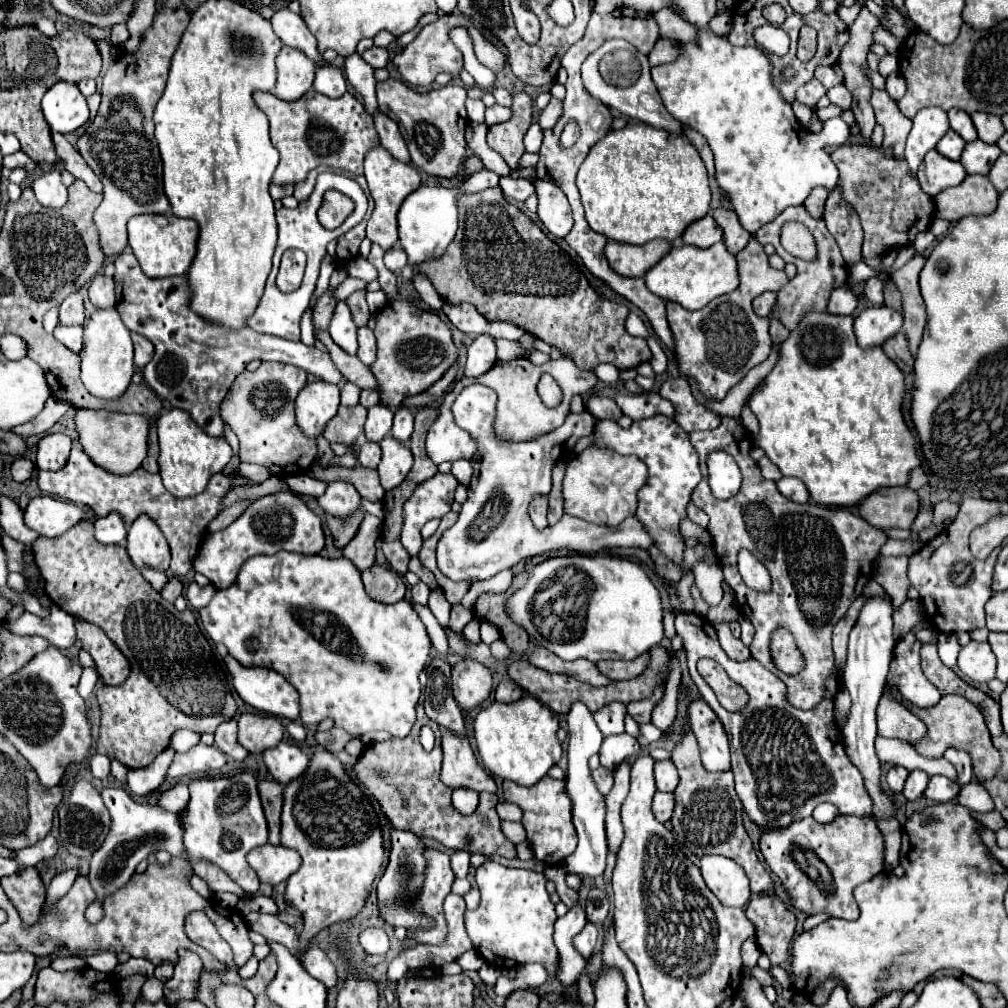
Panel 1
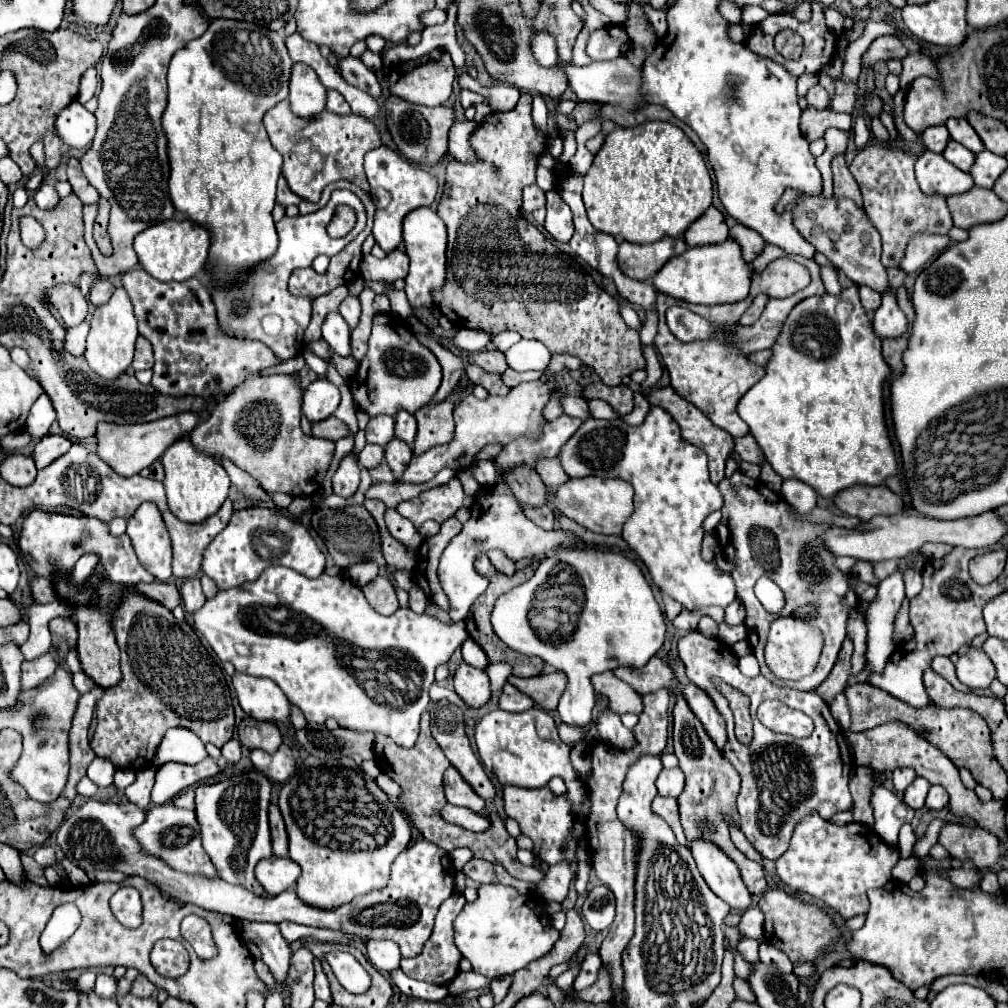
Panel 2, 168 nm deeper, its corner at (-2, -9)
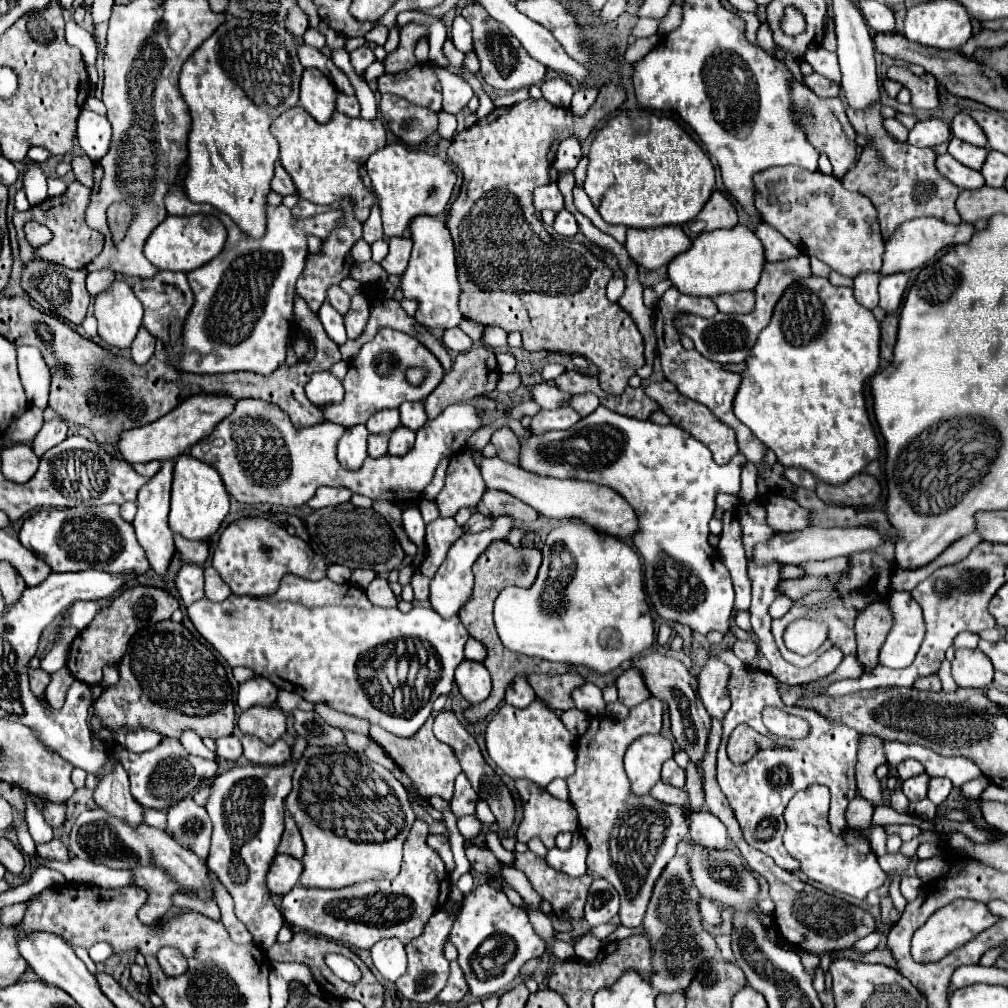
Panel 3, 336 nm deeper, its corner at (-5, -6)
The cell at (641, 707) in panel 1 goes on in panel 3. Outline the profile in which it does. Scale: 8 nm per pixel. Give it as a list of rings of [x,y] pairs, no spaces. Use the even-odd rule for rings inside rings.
[[[656,697],[646,699],[644,703],[630,709],[630,715],[626,719],[614,719],[610,715],[592,717],[588,731],[578,739],[578,755],[576,755],[576,773],[566,779],[568,783],[568,799],[578,811],[578,825],[580,833],[588,841],[588,859],[586,865],[592,873],[600,875],[602,879],[610,881],[614,889],[620,895],[620,923],[626,927],[640,927],[644,921],[646,905],[650,901],[650,893],[654,889],[654,881],[662,875],[662,869],[666,867],[666,861],[674,857],[676,845],[682,841],[682,837],[690,835],[686,813],[684,809],[678,809],[678,805],[662,805],[660,801],[654,801],[654,797],[638,797],[636,793],[630,793],[630,781],[624,773],[624,751],[626,747],[646,733],[660,733],[662,729],[662,701]]]

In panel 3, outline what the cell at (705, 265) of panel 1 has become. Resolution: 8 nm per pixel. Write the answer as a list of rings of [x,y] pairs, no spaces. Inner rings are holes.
[[[738,223],[732,229],[700,233],[688,251],[672,259],[672,263],[668,265],[668,279],[680,293],[714,297],[720,293],[754,289],[754,285],[760,279],[764,263],[766,263],[764,249],[756,233],[750,231],[746,225]]]

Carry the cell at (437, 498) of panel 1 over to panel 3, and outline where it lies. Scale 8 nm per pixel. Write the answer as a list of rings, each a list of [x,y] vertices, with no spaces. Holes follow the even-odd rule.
[[[456,453],[446,473],[446,485],[436,497],[440,517],[454,517],[462,507],[476,509],[484,491],[486,485],[482,481],[478,467],[472,461],[472,453]]]

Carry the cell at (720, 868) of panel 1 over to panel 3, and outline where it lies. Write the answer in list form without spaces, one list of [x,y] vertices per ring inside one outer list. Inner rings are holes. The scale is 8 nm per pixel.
[[[708,811],[690,813],[690,835],[692,839],[708,849],[728,849],[728,833],[724,823]]]

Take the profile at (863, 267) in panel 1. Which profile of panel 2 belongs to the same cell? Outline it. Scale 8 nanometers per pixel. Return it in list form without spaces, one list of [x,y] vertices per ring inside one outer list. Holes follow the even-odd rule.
[[[855,284],[845,288],[841,296],[823,294],[799,302],[785,320],[765,370],[767,374],[739,400],[737,412],[783,480],[803,480],[819,496],[833,500],[839,492],[855,484],[881,486],[899,472],[883,408],[883,384],[891,376],[891,368],[883,362],[881,338],[873,334]]]

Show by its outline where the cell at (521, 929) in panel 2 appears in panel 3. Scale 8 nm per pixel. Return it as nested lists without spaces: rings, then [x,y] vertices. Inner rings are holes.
[[[488,883],[476,887],[474,891],[470,891],[464,897],[464,907],[450,931],[450,941],[458,949],[458,965],[464,971],[464,977],[468,983],[468,993],[474,999],[502,995],[504,991],[510,989],[510,983],[520,977],[520,969],[524,967],[524,963],[528,963],[530,959],[542,957],[546,951],[546,941],[542,937],[538,937],[538,933],[532,929],[532,923],[530,923],[526,911],[514,907],[502,891],[490,887]],[[490,937],[496,939],[496,949],[490,951],[486,957],[494,957],[494,967],[490,971],[484,969],[484,973],[488,973],[488,975],[482,977],[476,973],[474,965],[480,965],[480,961],[482,961],[482,957],[478,955],[478,947]]]

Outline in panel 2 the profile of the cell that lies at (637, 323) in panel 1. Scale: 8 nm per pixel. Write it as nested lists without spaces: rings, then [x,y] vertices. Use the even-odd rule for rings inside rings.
[[[621,306],[619,308],[619,312],[621,312],[621,316],[623,316],[623,320],[625,320],[625,324],[631,328],[631,330],[641,330],[643,328],[643,324],[641,324],[641,320],[639,320],[639,316],[637,316],[637,312],[631,308],[631,306]]]

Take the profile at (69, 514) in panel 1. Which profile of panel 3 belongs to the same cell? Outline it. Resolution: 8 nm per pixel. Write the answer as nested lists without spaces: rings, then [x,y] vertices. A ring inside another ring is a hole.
[[[96,505],[96,507],[74,507],[74,509],[40,509],[34,515],[24,519],[20,533],[18,533],[18,539],[26,549],[30,549],[38,557],[42,557],[56,573],[86,571],[86,569],[94,567],[94,569],[106,571],[106,573],[136,571],[138,575],[142,575],[150,569],[144,549],[136,541],[134,527],[132,527],[132,523],[128,523],[120,517],[118,505]]]

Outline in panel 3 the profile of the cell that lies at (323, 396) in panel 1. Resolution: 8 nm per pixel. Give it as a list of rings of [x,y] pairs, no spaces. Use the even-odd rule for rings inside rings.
[[[318,371],[310,375],[306,383],[306,397],[316,405],[324,407],[328,403],[338,403],[344,397],[344,387],[340,379],[336,379],[330,371]]]

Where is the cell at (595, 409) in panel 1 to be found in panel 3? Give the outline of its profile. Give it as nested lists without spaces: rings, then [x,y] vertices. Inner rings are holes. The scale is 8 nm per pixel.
[[[536,383],[530,387],[530,397],[542,407],[542,409],[558,409],[558,407],[566,407],[570,395],[562,393],[554,383]]]

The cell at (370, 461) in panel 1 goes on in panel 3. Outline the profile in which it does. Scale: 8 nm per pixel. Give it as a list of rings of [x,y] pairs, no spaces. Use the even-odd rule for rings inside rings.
[[[370,435],[368,437],[368,455],[382,457],[388,453],[388,435]]]

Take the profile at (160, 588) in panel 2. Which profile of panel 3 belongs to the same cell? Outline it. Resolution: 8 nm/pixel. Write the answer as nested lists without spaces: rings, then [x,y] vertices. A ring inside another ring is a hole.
[[[142,585],[124,589],[118,597],[112,599],[112,605],[102,613],[98,613],[94,621],[72,641],[66,667],[78,681],[84,681],[86,685],[98,685],[102,681],[102,667],[106,663],[118,663],[122,659],[134,633],[162,619],[170,619],[170,615],[176,609],[178,609],[178,601],[162,589],[142,587]]]

